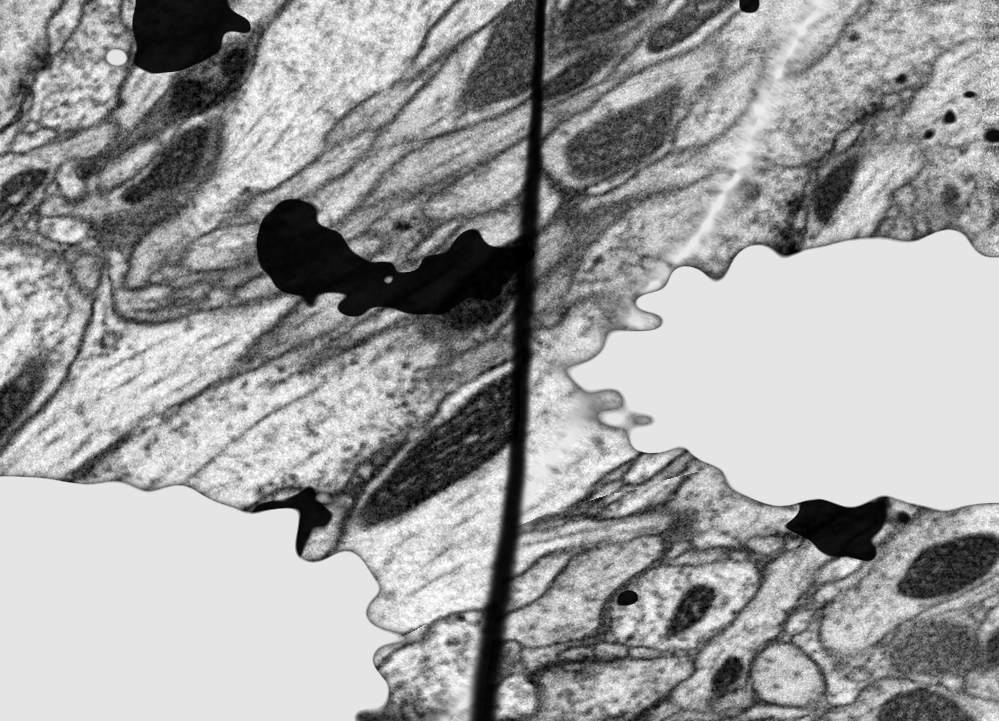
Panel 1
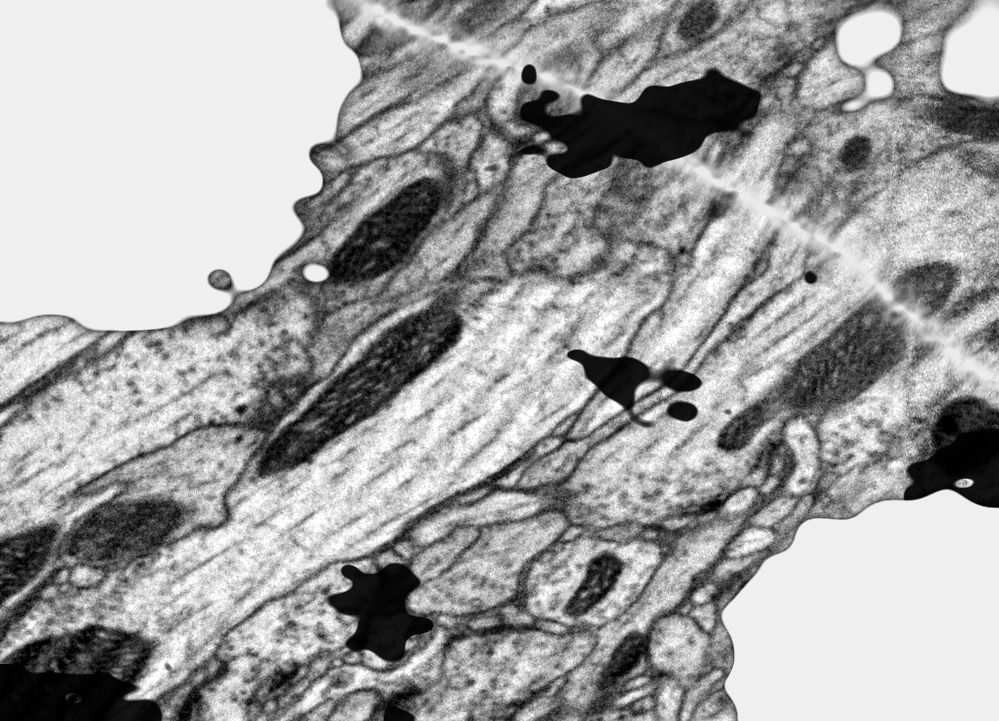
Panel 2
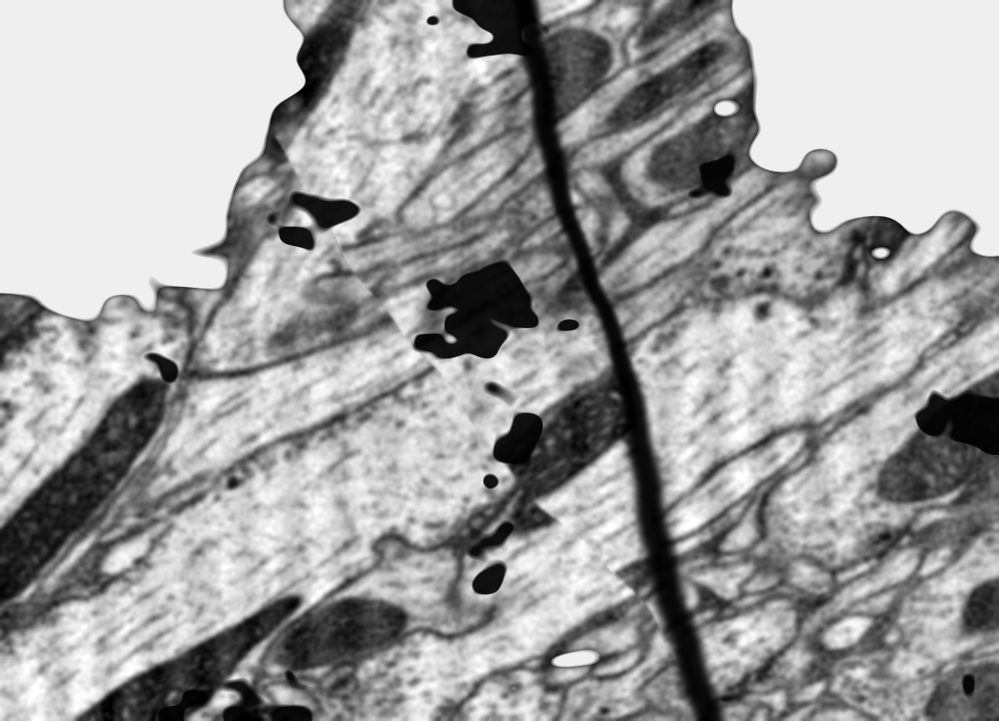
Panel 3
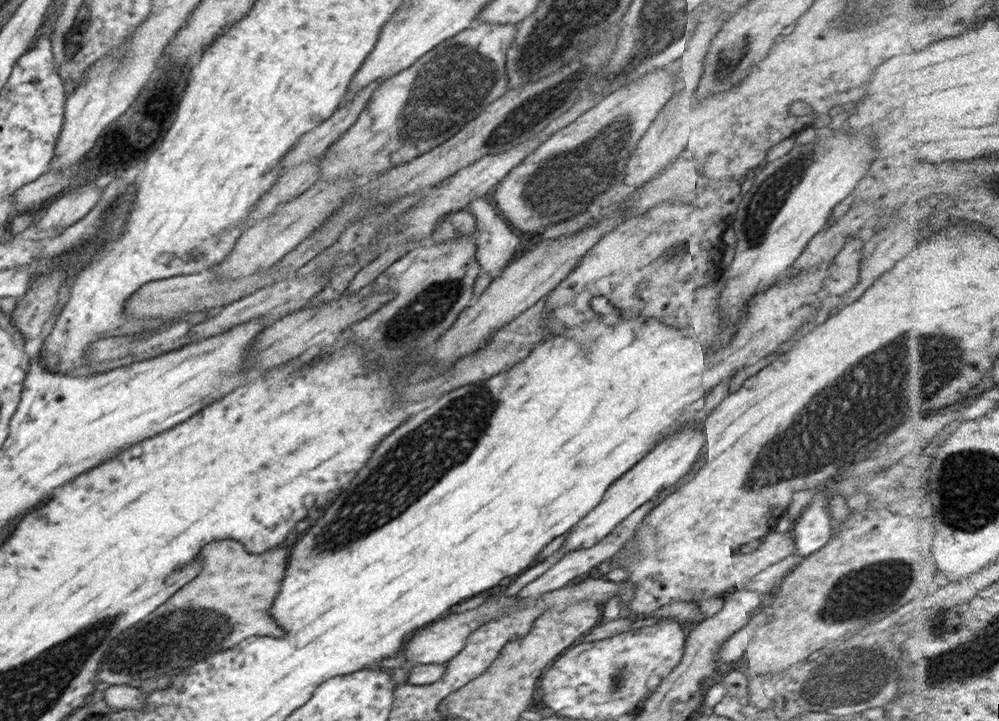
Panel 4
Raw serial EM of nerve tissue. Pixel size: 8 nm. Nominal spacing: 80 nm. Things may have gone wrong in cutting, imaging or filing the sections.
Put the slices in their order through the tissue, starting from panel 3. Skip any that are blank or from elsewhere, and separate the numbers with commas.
3, 4, 1, 2

